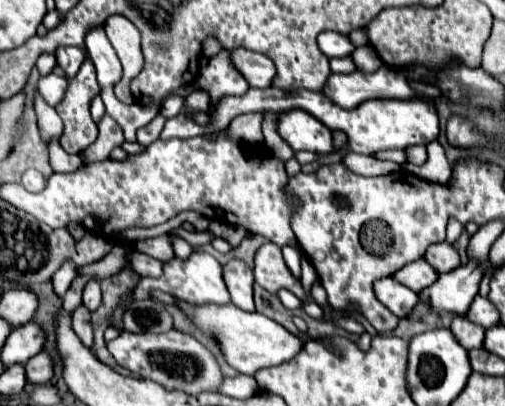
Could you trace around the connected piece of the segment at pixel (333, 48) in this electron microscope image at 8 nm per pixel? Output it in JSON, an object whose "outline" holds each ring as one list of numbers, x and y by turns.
{"outline":[[323,31,317,37,319,49,327,55,327,57,349,57,351,51,355,49,349,41,347,35,341,35,337,31]]}

